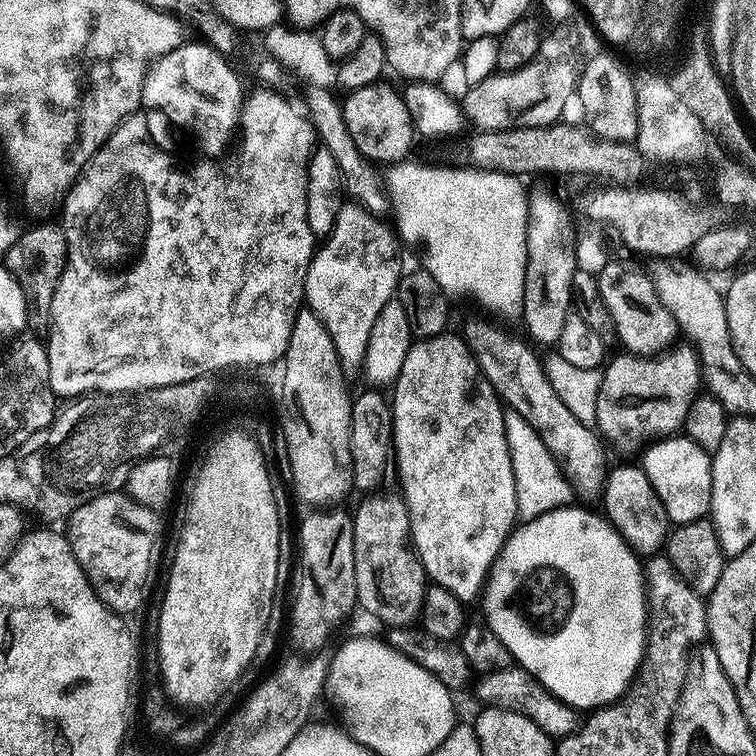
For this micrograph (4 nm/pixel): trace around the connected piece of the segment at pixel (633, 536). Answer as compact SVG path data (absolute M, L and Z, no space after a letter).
M620 464L611 469L608 477L604 479L604 495L602 505L604 504L603 515L616 528L620 538L637 554L656 554L665 547L668 533L670 531L670 521L654 486L650 484L650 478L646 478L643 467L632 464Z

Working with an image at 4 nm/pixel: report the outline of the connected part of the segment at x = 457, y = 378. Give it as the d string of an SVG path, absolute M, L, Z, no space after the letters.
M445 330L430 336L417 339L406 354L406 362L402 362L402 370L394 389L390 394L392 405L392 446L396 450L394 461L395 475L400 475L400 484L404 487L402 499L408 508L410 518L410 530L412 531L412 547L416 549L416 556L422 562L425 577L432 584L441 584L446 590L450 590L461 600L469 602L481 595L482 589L488 579L488 571L496 560L504 543L508 540L509 534L518 523L518 509L516 507L516 483L514 476L516 470L514 461L510 458L510 450L506 442L506 426L504 425L505 409L502 401L497 396L494 386L480 372L476 356L468 349L468 342L463 335L452 333L452 330Z

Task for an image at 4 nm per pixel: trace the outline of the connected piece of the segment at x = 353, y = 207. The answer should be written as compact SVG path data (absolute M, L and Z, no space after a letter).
M346 202L340 207L338 222L334 222L334 230L323 241L324 244L315 249L308 273L304 279L304 299L307 307L326 326L330 338L334 342L334 350L340 359L340 365L345 377L359 373L364 364L366 342L370 340L370 330L374 328L374 318L382 314L382 306L396 295L396 285L400 282L402 267L400 268L401 241L398 239L393 225L379 220L372 208L360 202Z

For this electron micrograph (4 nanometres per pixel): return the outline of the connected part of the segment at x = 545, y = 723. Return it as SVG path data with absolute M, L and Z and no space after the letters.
M513 666L490 672L481 675L475 684L476 696L481 700L479 702L481 705L514 710L530 718L530 722L537 724L543 732L553 738L569 736L582 723L582 716L579 716L581 713L575 707L561 701L555 693L548 690L542 682L538 682L525 668Z

